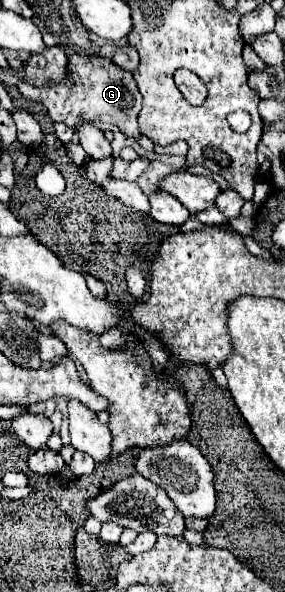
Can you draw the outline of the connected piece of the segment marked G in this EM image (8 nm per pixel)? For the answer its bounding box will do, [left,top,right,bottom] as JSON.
[18,55,142,137]

